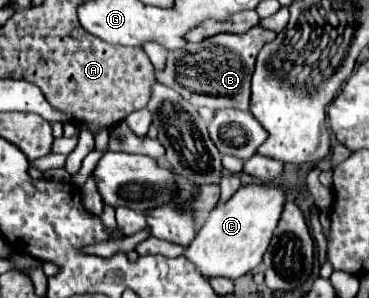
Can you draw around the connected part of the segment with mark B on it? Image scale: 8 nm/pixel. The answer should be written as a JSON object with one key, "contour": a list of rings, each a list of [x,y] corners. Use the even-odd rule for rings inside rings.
{"contour":[[[259,25],[251,27],[241,35],[215,35],[201,43],[189,43],[185,49],[175,51],[167,57],[165,71],[157,71],[157,81],[173,87],[181,97],[185,97],[195,107],[227,109],[237,107],[247,111],[251,99],[251,75],[255,71],[255,57],[261,47],[275,39],[273,31]],[[193,91],[193,93],[187,93]]]}

